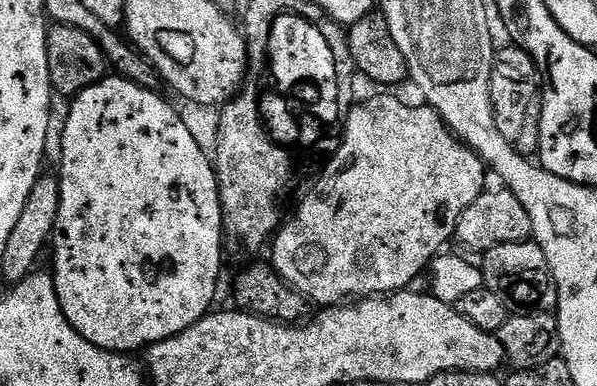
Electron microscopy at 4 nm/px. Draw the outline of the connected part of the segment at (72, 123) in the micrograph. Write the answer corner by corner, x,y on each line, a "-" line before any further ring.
107,77
101,79
96,85
92,85
88,89
84,89
79,95
73,96
70,112
66,115
66,124
62,127
62,175
57,176
58,180
58,220
54,226
52,236
52,251
54,247
54,268
52,274
54,284
56,285
56,293
60,297
60,309
64,309
64,317
72,325
72,329
76,329
76,333
80,333
80,337
84,337
92,345
96,345
105,351
115,353
131,353
130,351
141,352
148,349
154,343
159,343
165,339
176,337
180,333
184,333
184,329
188,329
192,325
196,325
205,315
211,314
212,308
215,306
214,294
218,291
218,278
222,275
222,249
224,250
224,234
222,224
222,207
221,199
218,196
218,181
215,175
215,168
211,156
202,152
202,147
198,144
196,136
190,132
190,127
158,96
157,90
149,87
141,87
136,85
130,79
121,77

